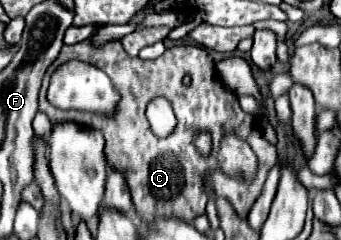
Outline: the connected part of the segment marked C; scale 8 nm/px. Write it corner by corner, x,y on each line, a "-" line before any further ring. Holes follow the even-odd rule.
84,40
72,46
62,46
62,52
50,64
46,70
46,76
42,80
42,92
40,92
40,112
44,112
52,124
56,122
80,122
90,128
98,128
104,138
106,138
106,160
108,166
118,170
132,194
132,202
136,206
136,214
144,224
154,224
156,220
166,220
166,218
176,218
186,224
194,224
198,216
206,212
206,202
208,196
202,186
202,176
208,174
210,184
216,188
218,196
224,196
234,212
240,218
246,218
252,204
262,192
264,180
268,170
276,164
276,146
270,144
260,128
256,128
256,118
248,112
244,112
238,104
238,98
234,92
228,92
224,84
220,82
214,60
212,56
194,44
180,44
174,48
168,48
160,58
156,60
142,60
142,58
130,58
120,40
114,44
106,44
106,48
96,48
-
66,60
82,60
88,62
112,80
116,92
120,94
120,100
116,104
116,114
114,116
104,116
98,112
82,112
82,110
60,110
54,108
46,100
46,90
48,90
48,80
52,70
66,62
-
190,74
192,82
186,86
182,84
182,78
-
164,96
172,102
174,112
178,116
178,126
168,138
158,138
152,134
148,120
146,120
146,104
156,98
-
198,132
208,132
212,136
212,152
208,158
198,156
198,150
194,148
192,140
-
234,132
240,138
244,138
250,148
254,150
258,158
258,168
252,180
246,178
230,178
224,172
218,170
214,150
218,150
218,142
224,134

